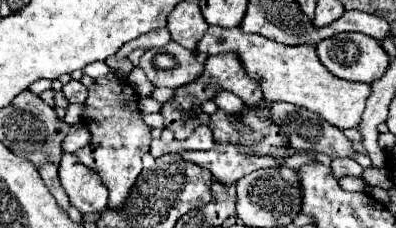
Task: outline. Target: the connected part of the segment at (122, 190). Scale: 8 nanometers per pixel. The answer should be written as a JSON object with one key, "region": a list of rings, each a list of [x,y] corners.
{"region":[[[113,74],[99,78],[91,88],[85,100],[83,120],[93,136],[91,146],[75,152],[79,160],[95,170],[103,184],[109,190],[109,210],[121,210],[125,204],[125,196],[129,196],[129,188],[133,188],[137,176],[141,174],[141,156],[149,152],[149,126],[143,122],[141,112],[137,108],[137,92],[123,80],[117,80]]]}

